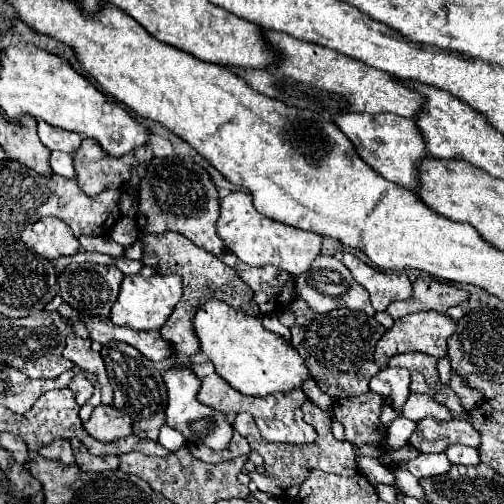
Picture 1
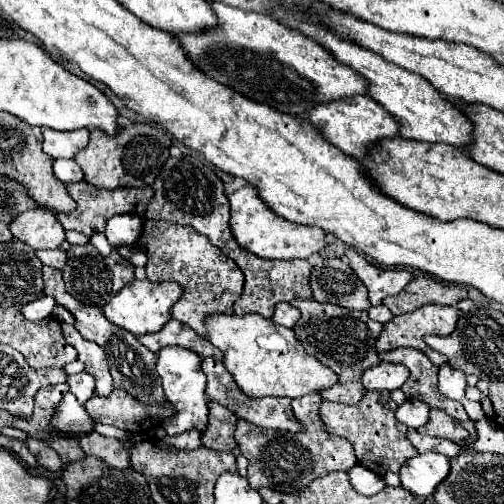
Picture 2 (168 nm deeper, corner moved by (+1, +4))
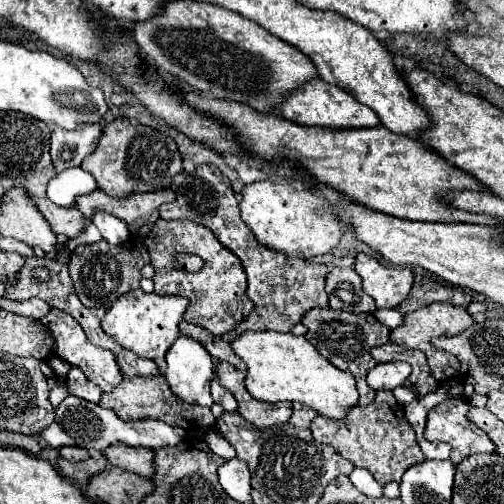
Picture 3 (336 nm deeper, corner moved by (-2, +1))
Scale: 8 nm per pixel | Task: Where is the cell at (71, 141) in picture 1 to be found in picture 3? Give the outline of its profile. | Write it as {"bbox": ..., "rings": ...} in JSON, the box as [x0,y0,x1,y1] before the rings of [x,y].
{"bbox":[50,124,102,172],"rings":[[[82,124],[76,130],[64,130],[54,126],[50,138],[50,156],[58,172],[80,166],[80,162],[94,152],[102,134],[100,124]]]}

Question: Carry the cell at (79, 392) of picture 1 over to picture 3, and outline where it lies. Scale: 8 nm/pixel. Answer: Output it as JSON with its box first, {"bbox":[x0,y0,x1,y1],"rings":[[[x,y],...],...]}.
{"bbox":[66,366,102,404],"rings":[[[72,366],[70,374],[66,376],[66,384],[68,384],[70,394],[84,398],[84,400],[90,400],[90,402],[96,402],[96,404],[100,402],[100,394],[102,394],[100,388],[94,382],[90,382],[80,368]]]}

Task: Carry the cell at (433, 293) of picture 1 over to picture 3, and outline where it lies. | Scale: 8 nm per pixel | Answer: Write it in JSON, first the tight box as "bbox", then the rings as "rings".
{"bbox":[398,278,472,314],"rings":[[[430,278],[430,280],[416,282],[410,290],[410,296],[398,306],[398,310],[402,314],[408,314],[432,302],[450,302],[456,306],[468,306],[472,302],[472,292],[456,286],[444,286],[438,280]]]}

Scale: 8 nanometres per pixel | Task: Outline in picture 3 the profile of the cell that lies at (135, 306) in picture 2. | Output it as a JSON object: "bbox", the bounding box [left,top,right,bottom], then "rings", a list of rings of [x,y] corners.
{"bbox":[102,288,188,360],"rings":[[[140,288],[130,290],[122,294],[114,306],[106,312],[102,320],[102,328],[106,334],[110,334],[120,346],[136,352],[142,358],[158,360],[164,358],[168,348],[174,344],[178,334],[178,324],[188,308],[188,300],[182,296],[158,296],[158,294],[146,294]]]}

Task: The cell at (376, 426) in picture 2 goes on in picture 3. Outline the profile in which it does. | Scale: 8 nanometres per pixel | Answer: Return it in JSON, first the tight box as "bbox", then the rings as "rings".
{"bbox":[312,390,424,484],"rings":[[[390,390],[376,392],[376,398],[368,406],[354,406],[346,414],[346,420],[326,420],[326,416],[316,416],[312,422],[312,434],[316,442],[328,444],[342,452],[354,466],[366,468],[380,484],[400,482],[402,474],[424,460],[422,450],[416,442],[416,434],[404,416],[404,408],[396,402]]]}

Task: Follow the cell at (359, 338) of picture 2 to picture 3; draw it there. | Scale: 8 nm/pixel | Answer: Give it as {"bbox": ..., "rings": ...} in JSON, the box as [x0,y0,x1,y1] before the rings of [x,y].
{"bbox":[302,308,390,406],"rings":[[[312,308],[304,314],[302,324],[308,328],[306,340],[314,344],[314,348],[324,356],[328,362],[332,362],[336,368],[350,372],[356,378],[358,386],[358,404],[364,406],[370,404],[376,396],[376,392],[366,384],[366,372],[376,366],[376,360],[370,356],[370,350],[374,346],[382,346],[388,342],[390,328],[380,324],[372,314],[350,314],[344,310],[332,310],[332,308]]]}

